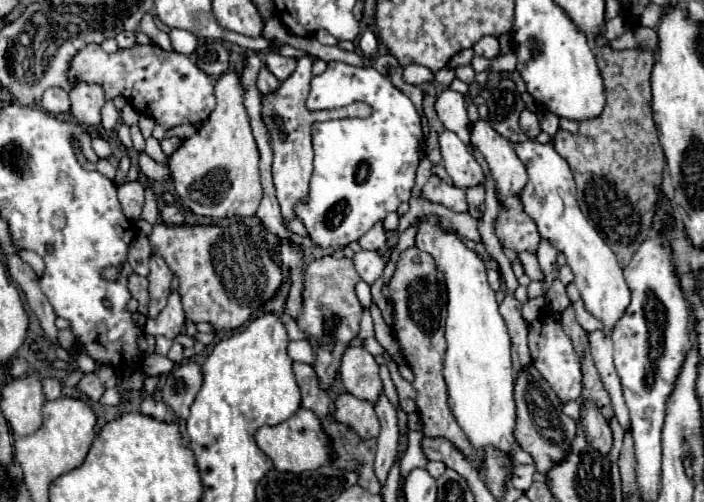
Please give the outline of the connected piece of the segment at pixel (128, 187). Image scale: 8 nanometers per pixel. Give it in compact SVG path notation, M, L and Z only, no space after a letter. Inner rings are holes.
M138 181L124 183L118 187L118 199L124 215L136 223L140 219L140 211L144 205L144 187Z

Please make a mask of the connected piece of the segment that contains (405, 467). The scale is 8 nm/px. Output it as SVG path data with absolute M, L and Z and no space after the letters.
M416 431L408 433L408 449L406 449L402 463L400 463L402 477L406 477L416 467L426 467L426 463L428 463L428 459L424 457L424 451L420 449L420 437L424 437L424 435L416 433Z

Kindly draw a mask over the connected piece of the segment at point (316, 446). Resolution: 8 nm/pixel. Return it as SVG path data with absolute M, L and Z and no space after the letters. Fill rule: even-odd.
M302 407L288 421L282 421L280 425L262 425L256 431L256 443L272 459L278 471L302 473L318 469L328 463L328 439L322 433L320 421L312 411Z

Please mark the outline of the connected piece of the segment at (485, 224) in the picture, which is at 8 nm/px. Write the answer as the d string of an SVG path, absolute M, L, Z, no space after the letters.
M474 147L474 157L480 161L480 165L483 171L486 173L486 210L482 219L479 221L479 233L482 237L482 242L484 245L486 245L486 249L488 249L488 253L492 255L492 259L494 259L494 261L498 261L498 265L500 265L502 273L504 273L506 287L508 287L510 291L514 291L514 289L518 287L518 281L516 281L516 277L514 277L514 273L512 273L510 259L504 255L504 251L502 251L502 245L500 245L500 241L498 241L498 237L496 237L495 220L499 214L499 206L495 195L494 180L490 174L488 164L486 161L484 161L484 157L480 157L480 153L476 151L476 147Z

